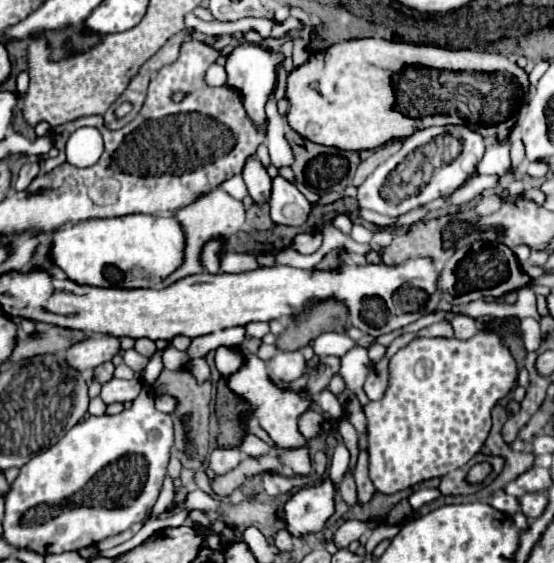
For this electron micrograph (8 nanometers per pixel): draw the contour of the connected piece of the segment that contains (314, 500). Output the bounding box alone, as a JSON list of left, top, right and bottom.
[283,477,338,537]

